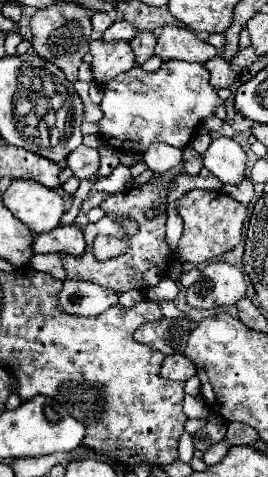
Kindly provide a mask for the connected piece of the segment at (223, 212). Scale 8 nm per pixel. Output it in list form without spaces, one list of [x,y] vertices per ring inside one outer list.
[[[192,190],[180,200],[178,208],[182,220],[184,220],[184,232],[178,246],[180,260],[190,264],[202,264],[210,262],[214,258],[220,258],[222,254],[236,248],[242,236],[242,224],[246,218],[246,206],[236,202],[224,192],[210,192],[210,190]]]

